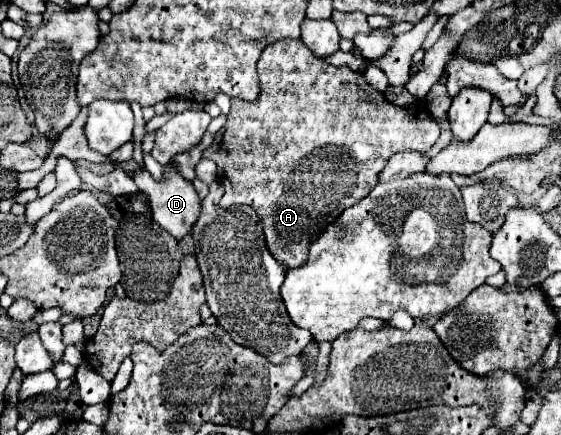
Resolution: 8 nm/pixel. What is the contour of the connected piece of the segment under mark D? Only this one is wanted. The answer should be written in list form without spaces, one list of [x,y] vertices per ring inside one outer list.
[[[168,169],[168,181],[164,181],[164,183],[156,183],[148,171],[134,171],[134,181],[136,181],[139,192],[148,195],[150,207],[154,213],[154,221],[162,229],[166,229],[170,235],[174,235],[176,239],[184,239],[200,217],[202,199],[198,197],[194,185],[190,181],[186,181],[178,171],[172,171],[172,169]]]

